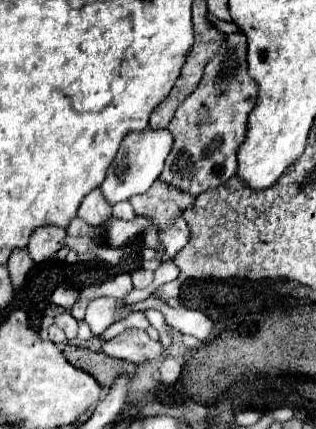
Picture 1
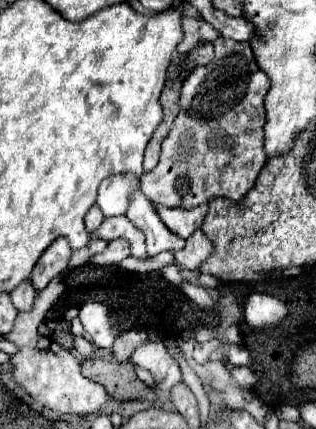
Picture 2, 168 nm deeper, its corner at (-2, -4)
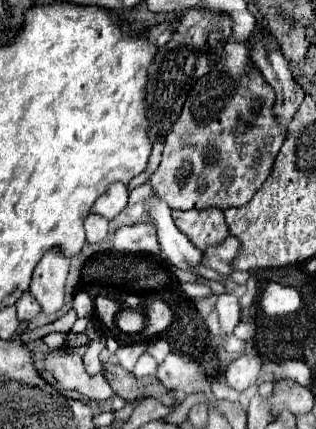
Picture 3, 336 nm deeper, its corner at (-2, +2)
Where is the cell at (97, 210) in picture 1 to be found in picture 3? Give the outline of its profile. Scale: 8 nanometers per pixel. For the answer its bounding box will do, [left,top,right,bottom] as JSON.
[84,214,110,244]

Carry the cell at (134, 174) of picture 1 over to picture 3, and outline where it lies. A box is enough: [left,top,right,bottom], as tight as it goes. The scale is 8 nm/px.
[92,182,128,220]

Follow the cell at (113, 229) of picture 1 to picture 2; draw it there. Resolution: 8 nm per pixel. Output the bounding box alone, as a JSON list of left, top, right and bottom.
[88,238,130,266]

